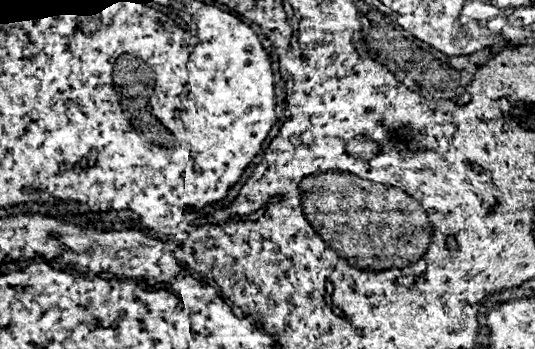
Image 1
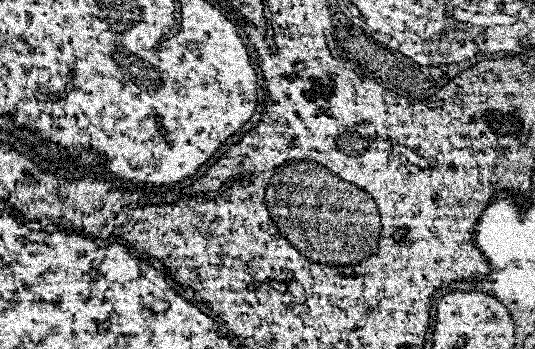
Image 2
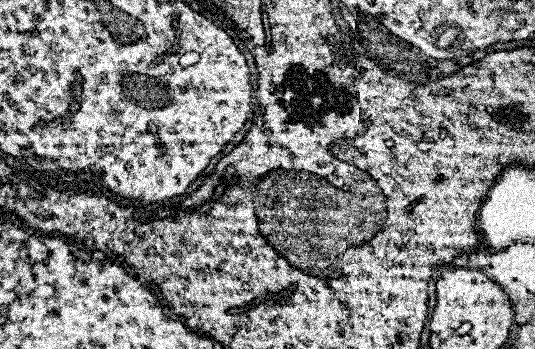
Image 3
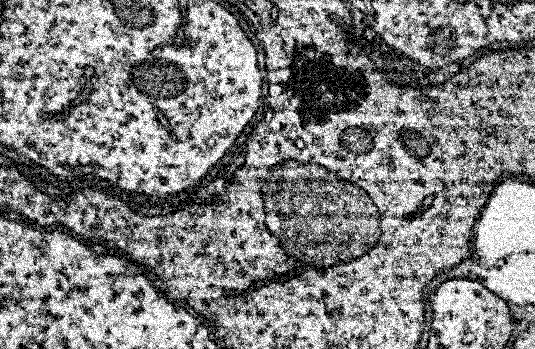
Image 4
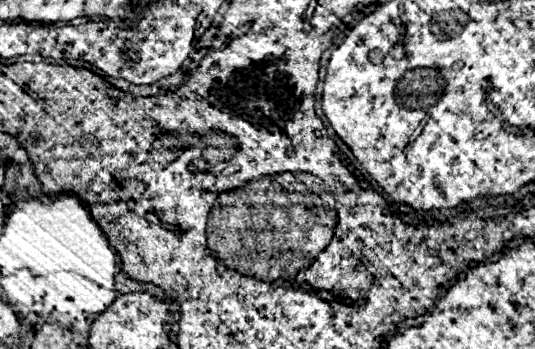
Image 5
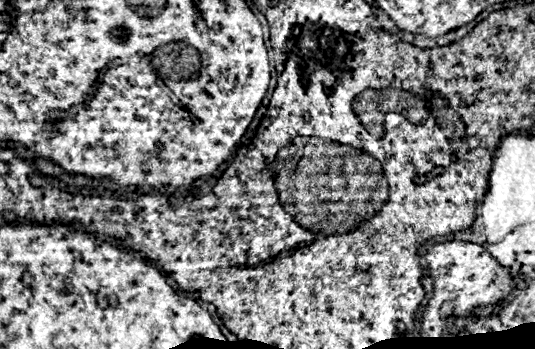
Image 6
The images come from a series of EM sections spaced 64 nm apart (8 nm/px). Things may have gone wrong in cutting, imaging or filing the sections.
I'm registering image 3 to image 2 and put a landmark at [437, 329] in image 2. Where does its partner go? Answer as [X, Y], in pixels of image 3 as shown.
[438, 315]

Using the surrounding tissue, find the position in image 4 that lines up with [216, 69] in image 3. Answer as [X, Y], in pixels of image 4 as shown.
[221, 54]

